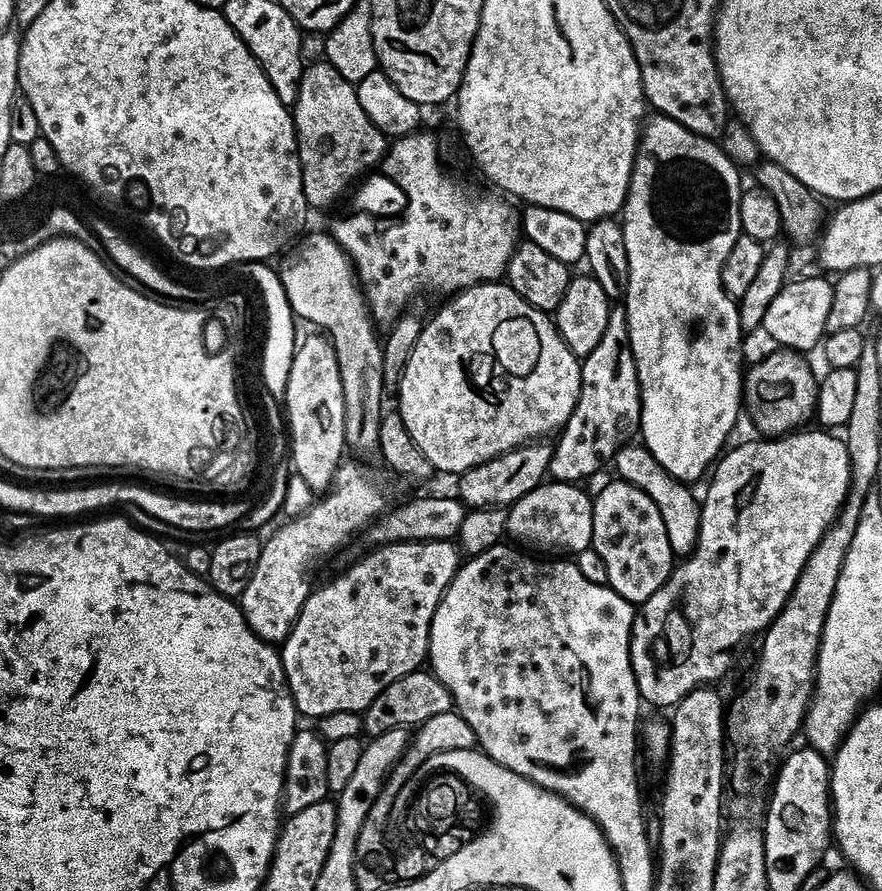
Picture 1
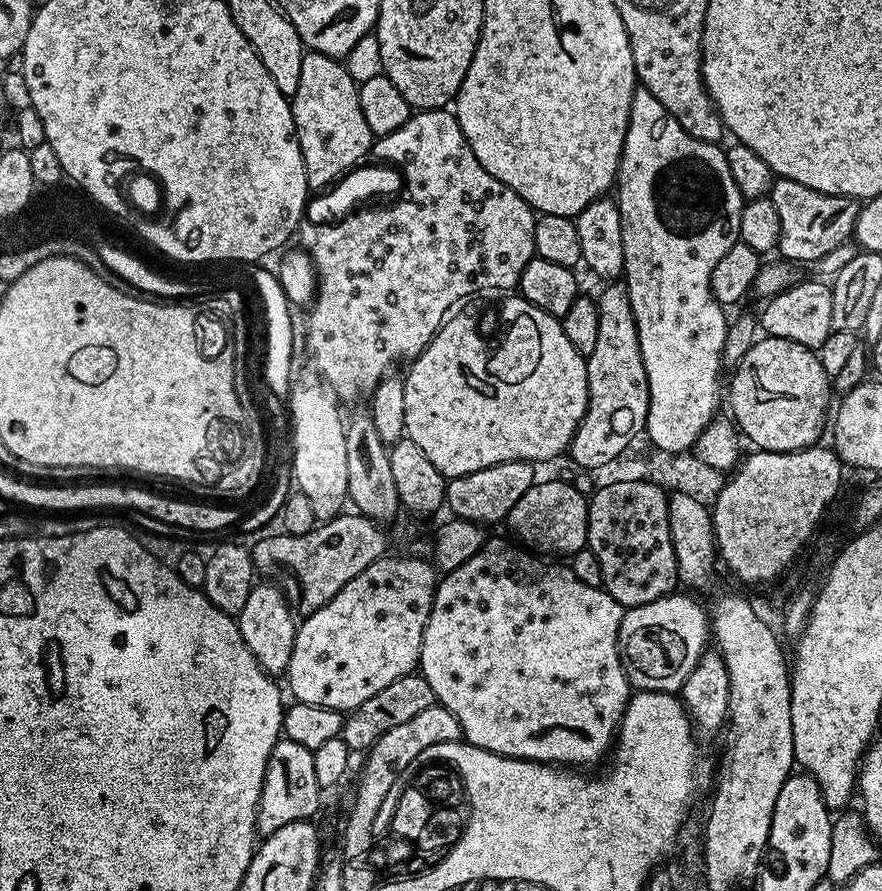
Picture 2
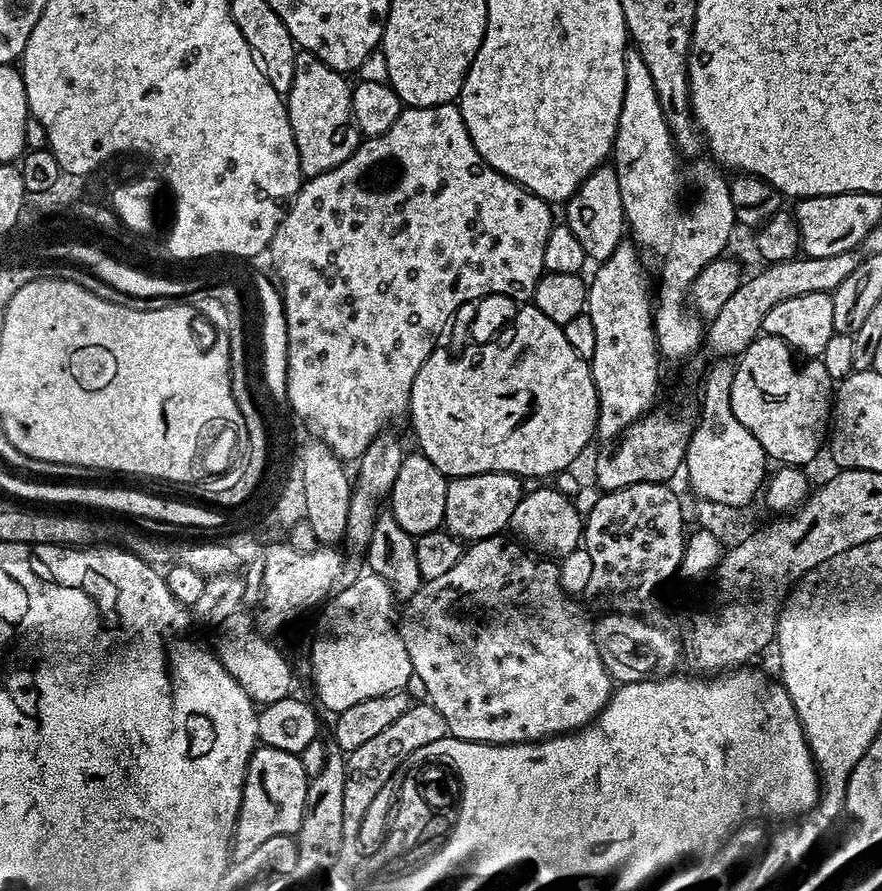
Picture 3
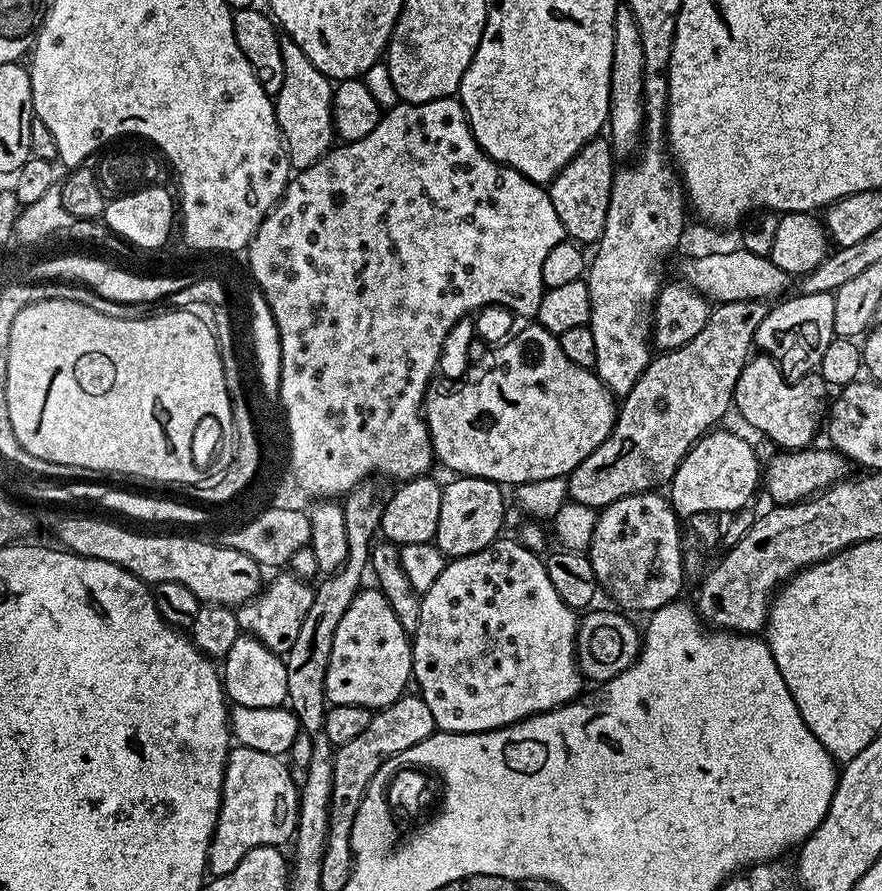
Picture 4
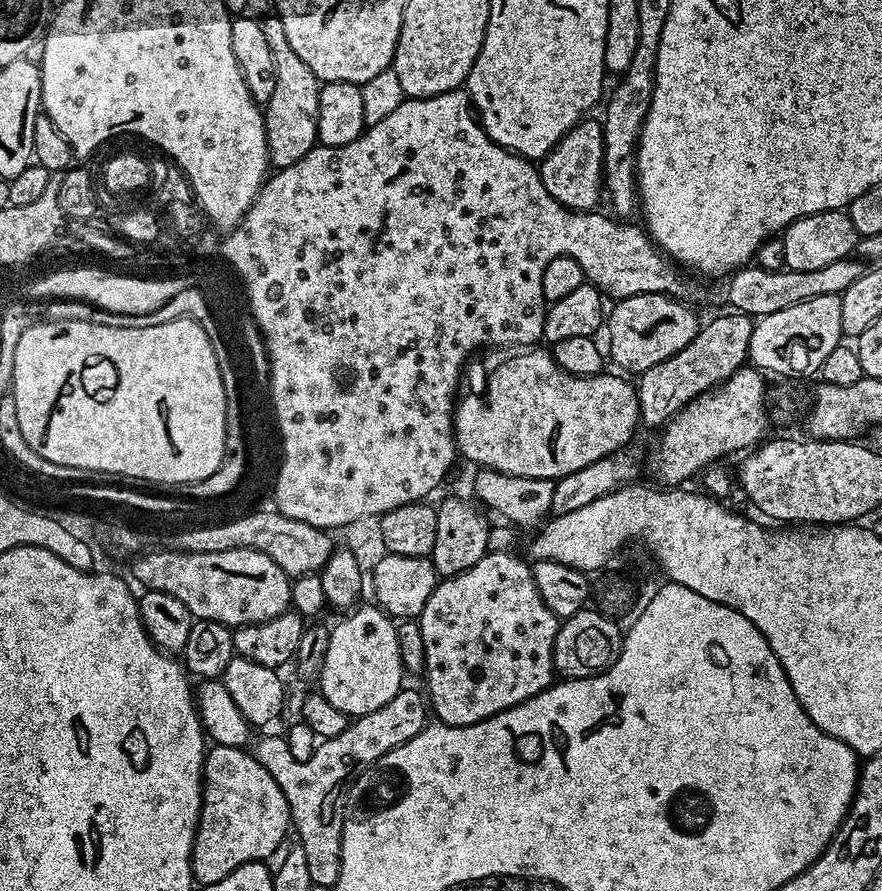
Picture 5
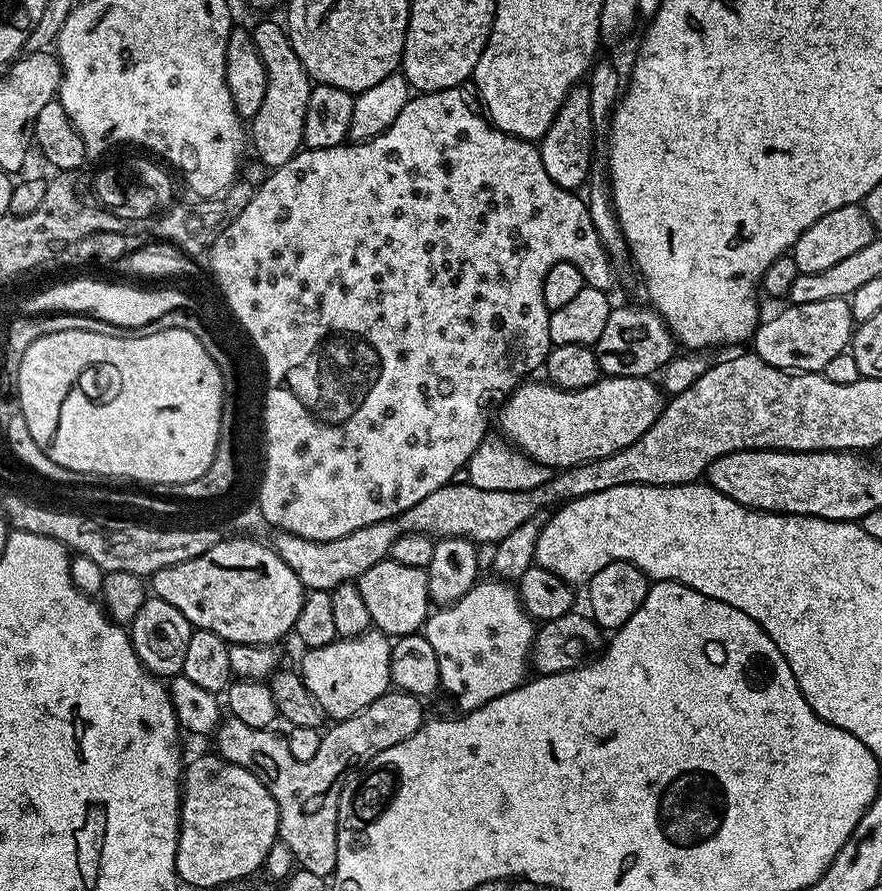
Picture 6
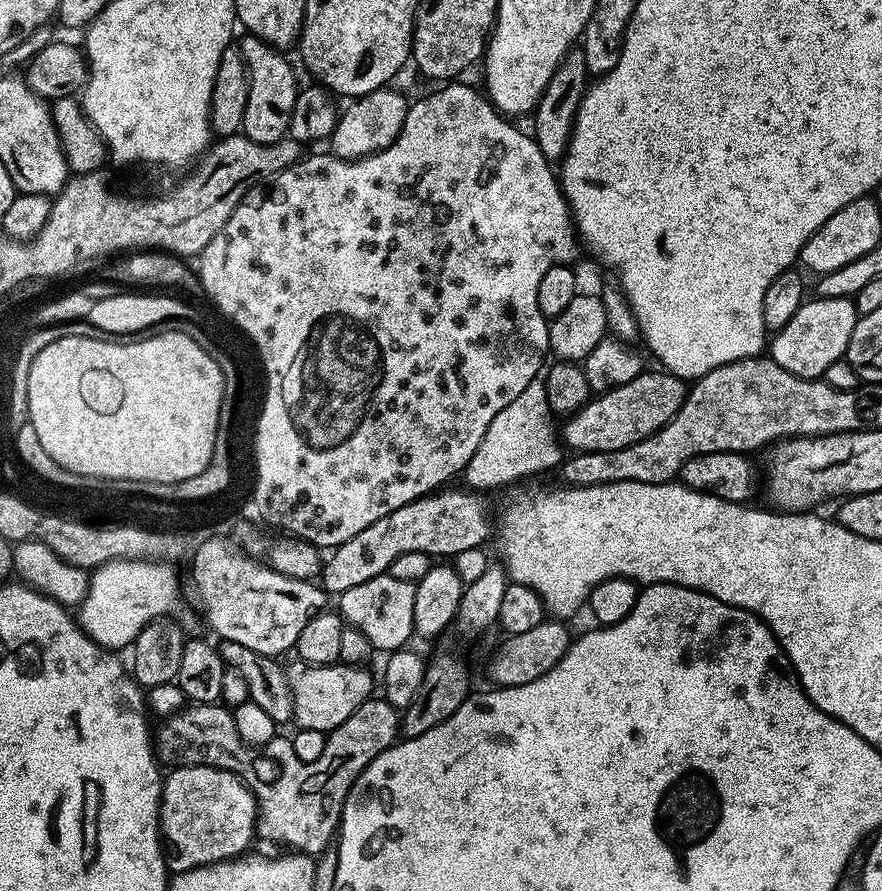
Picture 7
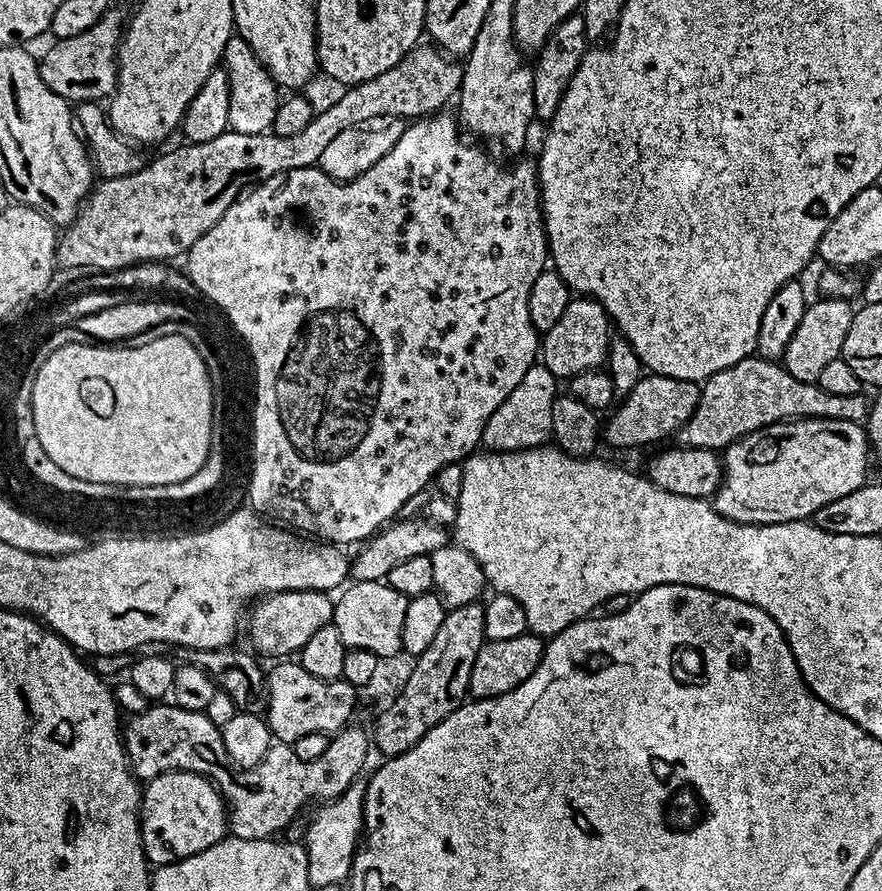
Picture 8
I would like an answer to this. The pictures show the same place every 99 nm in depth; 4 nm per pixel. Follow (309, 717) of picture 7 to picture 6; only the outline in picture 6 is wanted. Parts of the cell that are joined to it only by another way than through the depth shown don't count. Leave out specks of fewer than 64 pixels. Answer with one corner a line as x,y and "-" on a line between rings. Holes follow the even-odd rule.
369,630
355,640
337,638
324,648
309,648
300,660
298,671
306,690
314,694
325,717
342,722
370,706
374,698
382,698
392,688
390,654
393,641
382,632

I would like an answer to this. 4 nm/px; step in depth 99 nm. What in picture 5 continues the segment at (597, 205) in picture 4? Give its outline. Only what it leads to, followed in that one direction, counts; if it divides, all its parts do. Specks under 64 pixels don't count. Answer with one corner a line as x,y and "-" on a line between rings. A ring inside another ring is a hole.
585,118
575,124
539,161
542,186
571,212
591,212
602,200
604,188
604,130
599,119

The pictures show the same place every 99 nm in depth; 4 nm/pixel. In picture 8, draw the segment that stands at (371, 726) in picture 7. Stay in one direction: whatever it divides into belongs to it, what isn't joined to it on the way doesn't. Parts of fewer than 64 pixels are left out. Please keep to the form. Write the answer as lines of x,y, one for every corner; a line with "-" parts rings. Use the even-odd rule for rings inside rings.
174,702
153,703
145,712
133,715
132,720
123,725
124,753
128,755
128,762
133,776
137,781
147,782
152,777
163,772
193,772
199,776
205,776
212,781
224,797
224,803
228,809
228,832
238,838
247,840
266,840
275,837
311,800
327,802
337,800
349,786
357,783
360,771
368,760
368,748
370,752
370,736
367,731
360,728
345,727
335,733
329,739
326,746
326,754
314,758
310,762
302,762
298,754
294,754
291,746
273,743
272,749
253,768
239,768
226,754
226,742
222,742
220,728
210,722
210,718
204,712
195,712
179,708

